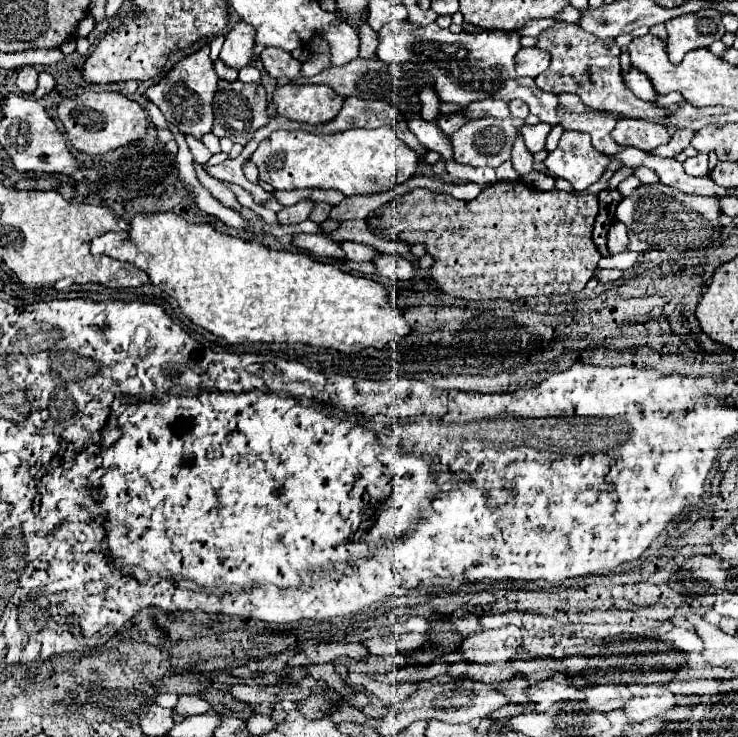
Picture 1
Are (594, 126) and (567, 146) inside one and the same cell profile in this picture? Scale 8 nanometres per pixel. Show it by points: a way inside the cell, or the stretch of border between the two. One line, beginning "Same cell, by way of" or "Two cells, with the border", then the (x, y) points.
Two cells, with the border (565, 130), (588, 133), (591, 137), (592, 147), (596, 151), (610, 156)

